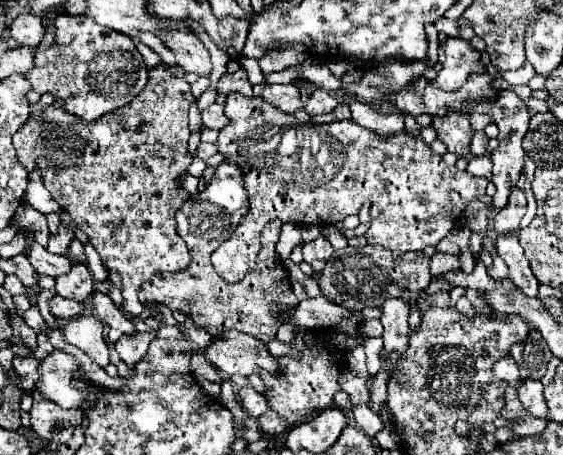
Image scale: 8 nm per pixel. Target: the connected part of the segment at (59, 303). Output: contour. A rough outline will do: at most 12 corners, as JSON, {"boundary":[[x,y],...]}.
{"boundary":[[61,298],[49,300],[51,314],[61,320],[81,316],[83,304]]}

